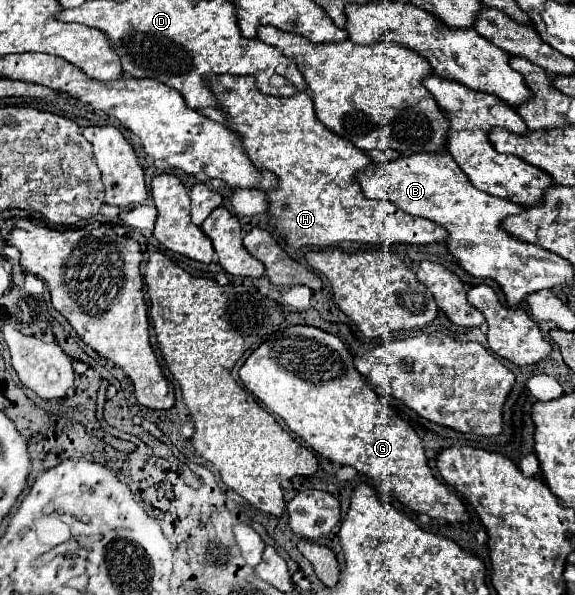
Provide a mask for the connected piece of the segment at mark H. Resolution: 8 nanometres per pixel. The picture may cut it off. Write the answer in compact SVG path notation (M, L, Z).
M211 75L205 79L209 89L213 91L219 109L229 117L229 131L237 133L243 145L243 151L251 159L257 169L271 171L277 177L277 187L267 193L269 215L275 219L279 233L285 237L287 245L299 249L305 245L313 247L331 247L341 241L355 241L367 245L395 245L395 243L441 243L445 239L443 229L427 219L411 217L405 211L399 211L397 205L389 201L371 201L363 195L359 183L355 183L355 173L373 163L361 149L353 147L351 141L331 133L313 113L311 97L301 91L291 97L275 97L263 95L255 87L255 77L231 77L229 75Z

